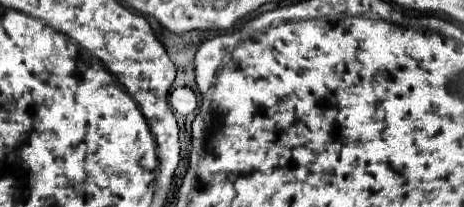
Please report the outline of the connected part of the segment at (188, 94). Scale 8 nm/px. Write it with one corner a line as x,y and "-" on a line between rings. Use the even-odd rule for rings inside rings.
179,87
179,89
173,89
173,91
171,91
169,103
171,103
171,107
173,107
177,113
189,115
189,113
197,107
197,97
195,97
195,93
193,93
189,87

